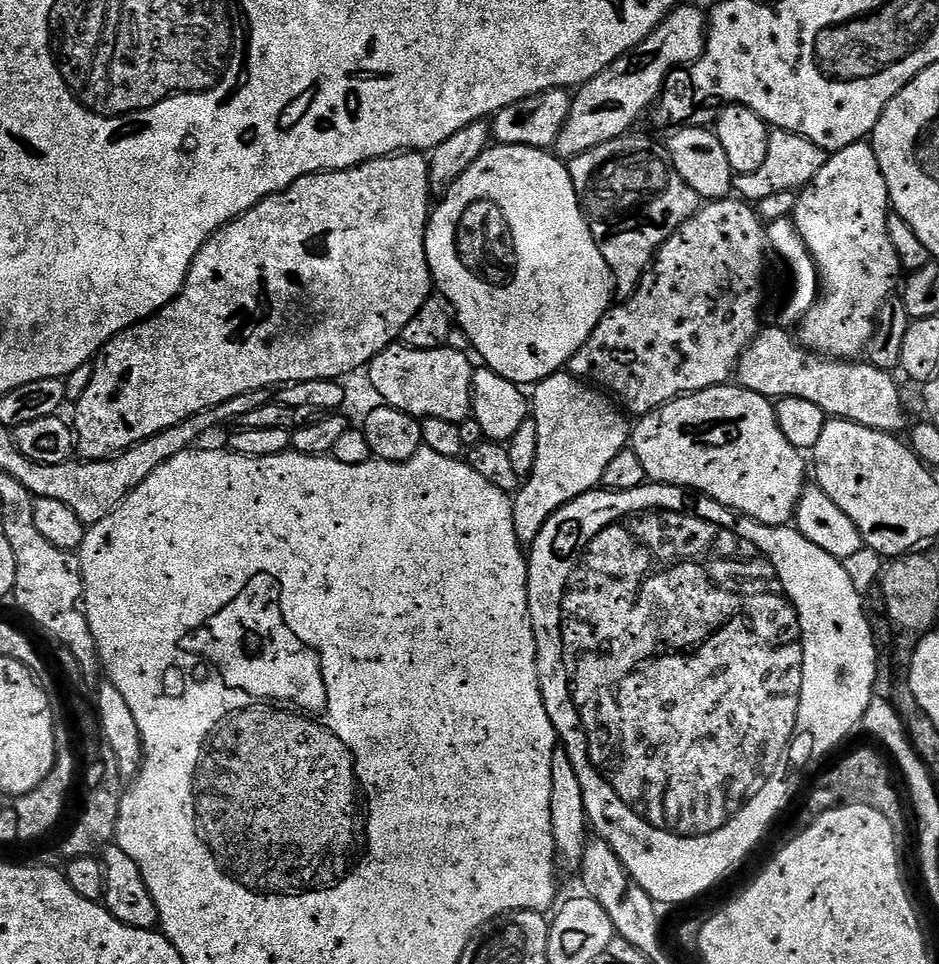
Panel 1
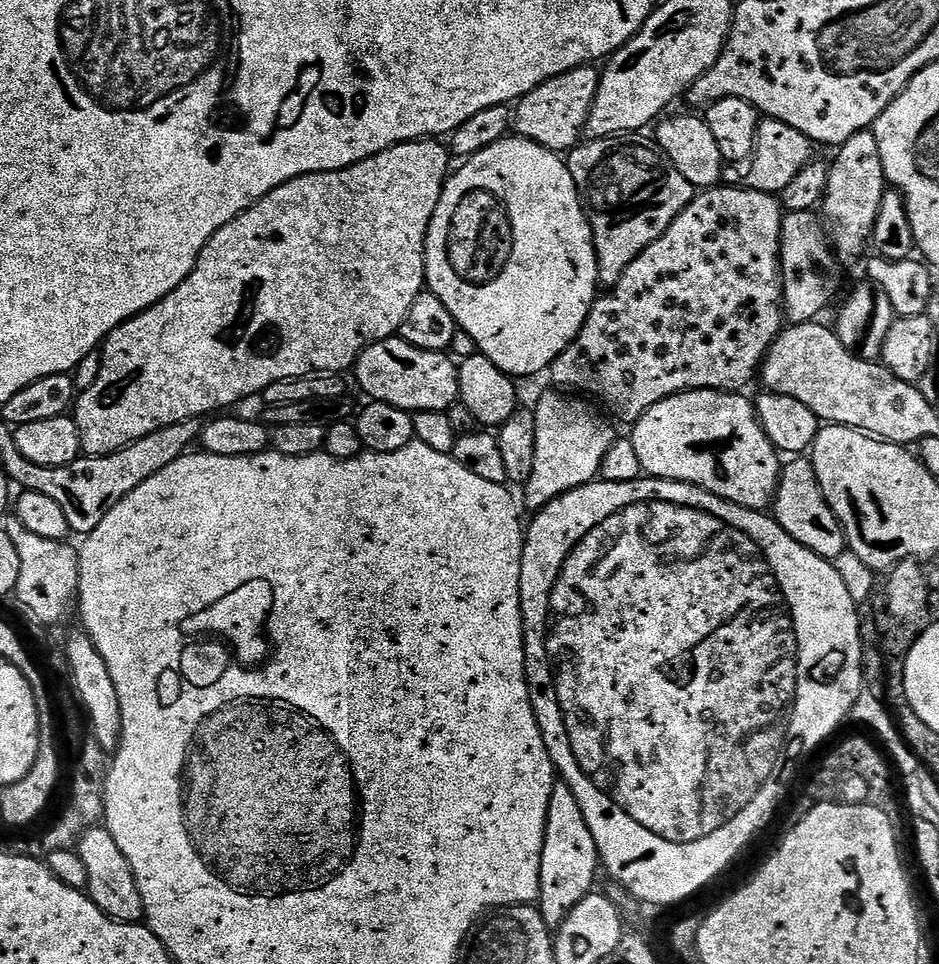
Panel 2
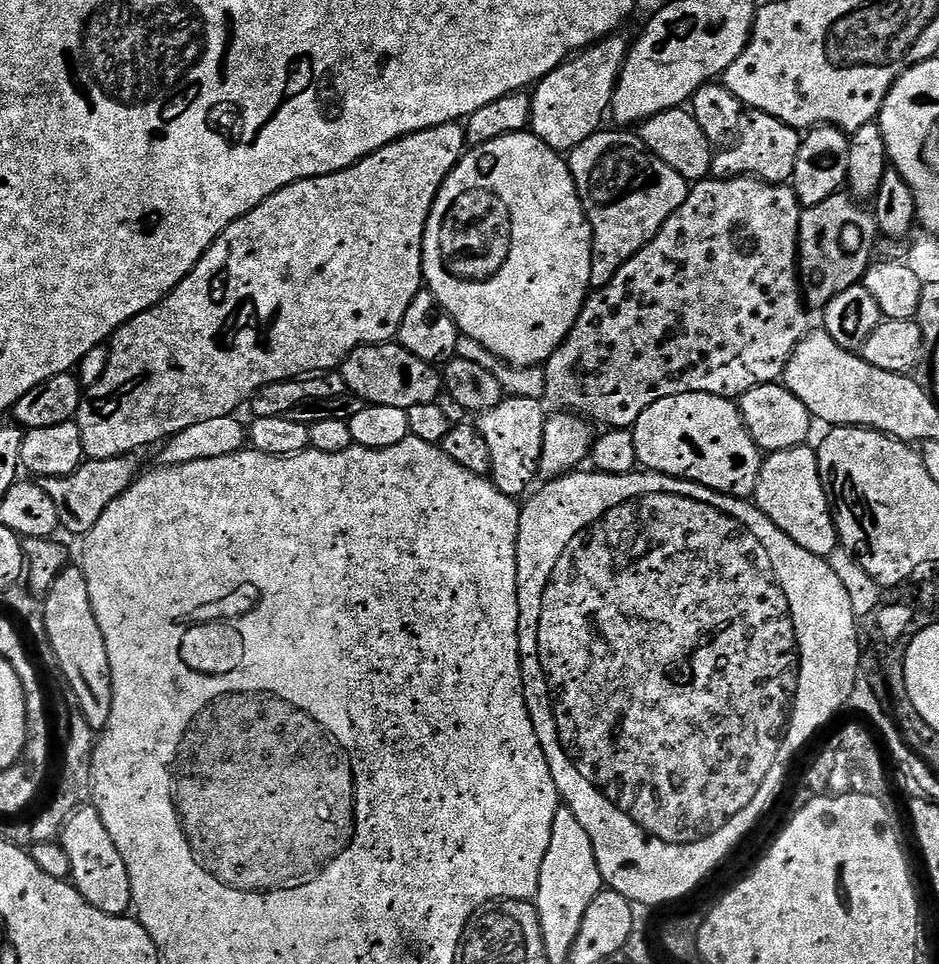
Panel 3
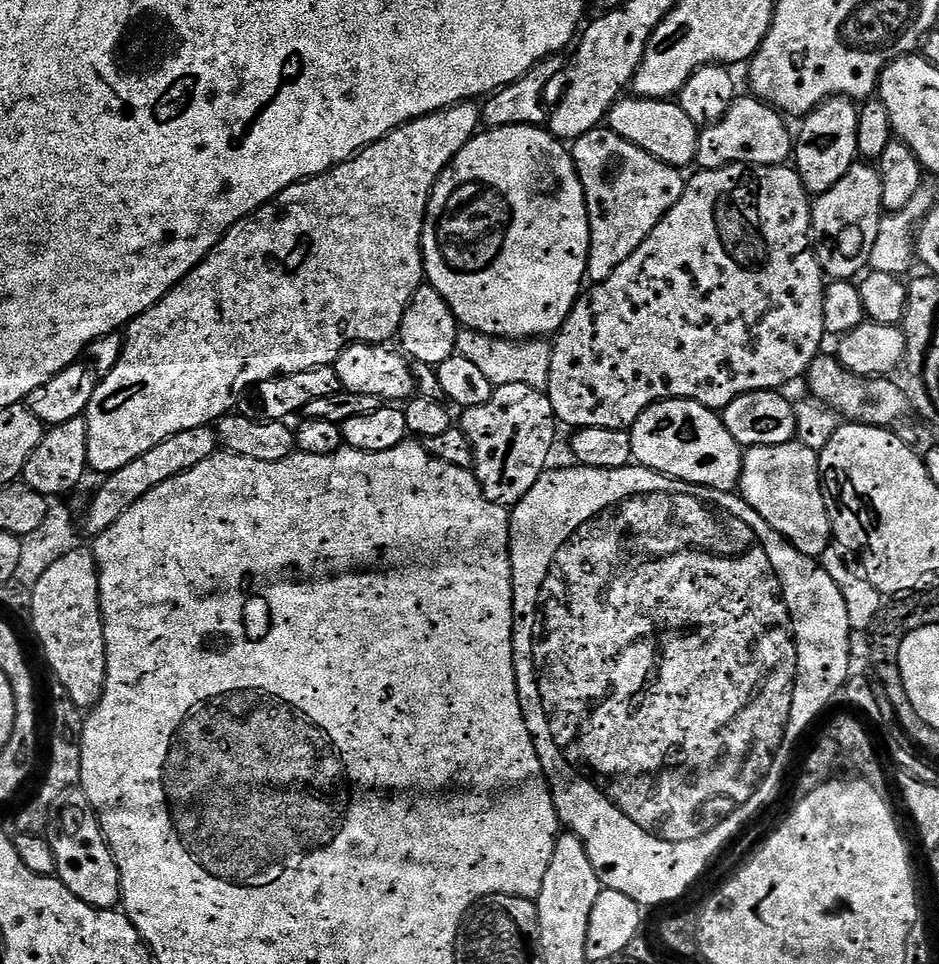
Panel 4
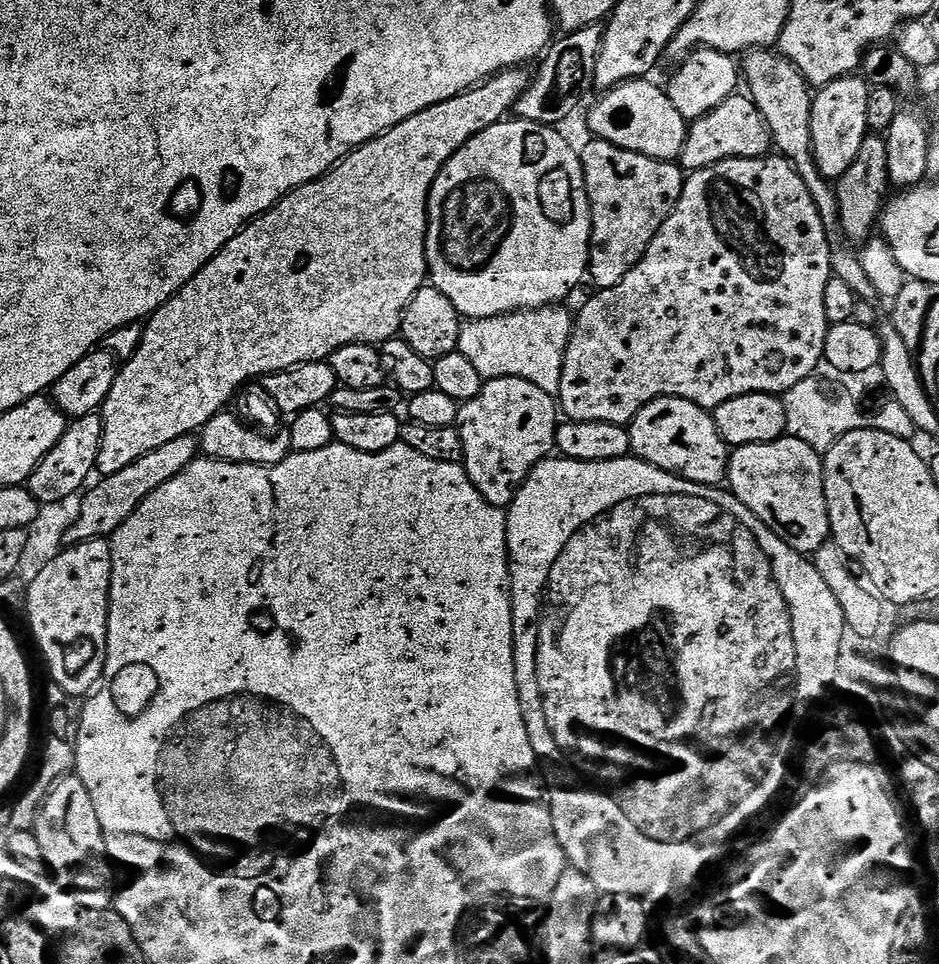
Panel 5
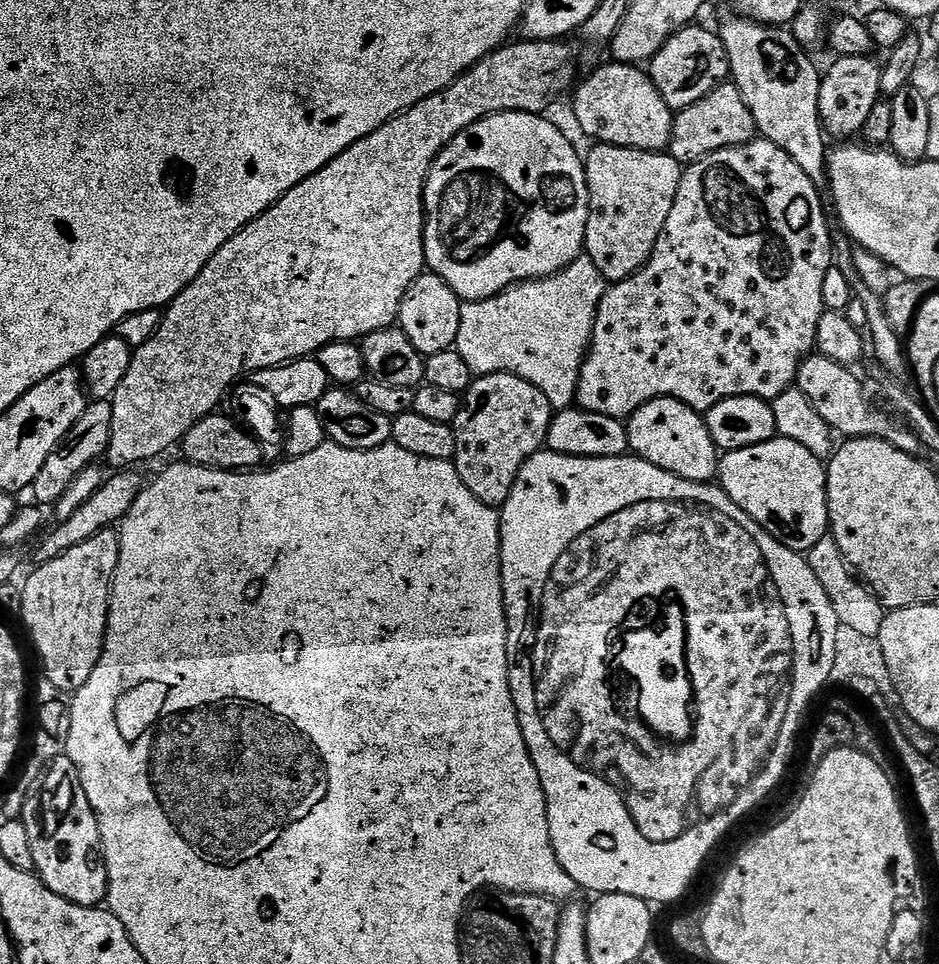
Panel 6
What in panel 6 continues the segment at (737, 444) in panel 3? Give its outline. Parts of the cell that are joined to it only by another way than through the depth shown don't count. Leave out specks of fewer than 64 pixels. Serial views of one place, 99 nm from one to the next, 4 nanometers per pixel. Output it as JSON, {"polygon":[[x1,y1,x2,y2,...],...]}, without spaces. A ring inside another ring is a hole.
{"polygon":[[659,396,627,417,628,447,646,462,687,480,711,481,718,472,718,449,710,438,707,419,681,400]]}

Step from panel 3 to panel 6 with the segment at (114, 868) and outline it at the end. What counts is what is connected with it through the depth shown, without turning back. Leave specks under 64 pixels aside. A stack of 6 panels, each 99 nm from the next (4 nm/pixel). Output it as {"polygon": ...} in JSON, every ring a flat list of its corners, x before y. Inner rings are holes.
{"polygon":[[67,754,48,767,44,778,24,807,22,817,34,853,35,875,54,894,87,908,103,905,108,899,108,871,100,845,98,818,82,790,78,770]]}

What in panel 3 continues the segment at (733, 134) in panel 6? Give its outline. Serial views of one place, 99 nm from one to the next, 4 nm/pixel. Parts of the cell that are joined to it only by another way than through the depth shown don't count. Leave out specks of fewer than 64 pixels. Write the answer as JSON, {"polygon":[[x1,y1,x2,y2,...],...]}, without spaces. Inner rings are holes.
{"polygon":[[745,111,739,136,713,155,711,175,717,180,731,180,734,176,754,176,757,180,765,180,767,184,791,181,801,139,801,133,786,126,786,122,765,112]]}

